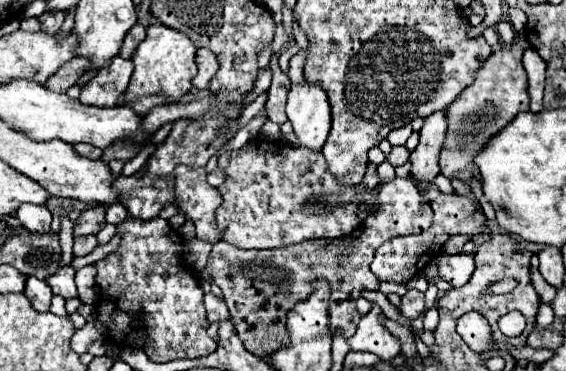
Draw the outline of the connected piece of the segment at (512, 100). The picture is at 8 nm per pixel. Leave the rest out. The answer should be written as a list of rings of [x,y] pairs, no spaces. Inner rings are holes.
[[[517,35],[515,45],[497,49],[491,57],[479,67],[475,81],[471,87],[463,89],[463,93],[445,109],[449,117],[447,137],[441,149],[441,173],[447,179],[459,179],[465,185],[471,185],[471,179],[481,179],[477,173],[477,165],[473,165],[473,157],[493,133],[499,133],[517,113],[529,111],[529,93],[527,93],[527,73],[523,69],[523,51],[529,47],[523,35]]]

